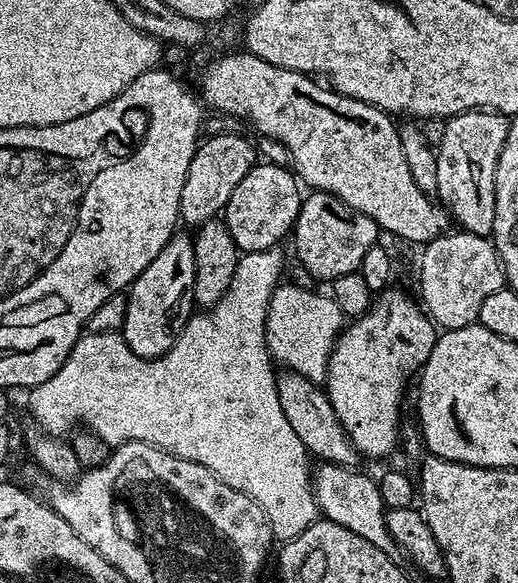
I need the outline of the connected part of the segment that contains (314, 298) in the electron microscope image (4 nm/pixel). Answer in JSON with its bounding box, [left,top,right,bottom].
[29,246,344,540]

